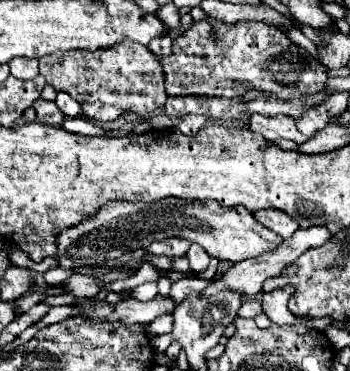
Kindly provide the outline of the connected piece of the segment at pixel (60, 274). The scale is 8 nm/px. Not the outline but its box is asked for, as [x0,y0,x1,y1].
[45,267,77,285]

